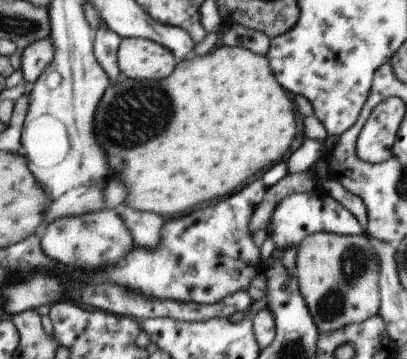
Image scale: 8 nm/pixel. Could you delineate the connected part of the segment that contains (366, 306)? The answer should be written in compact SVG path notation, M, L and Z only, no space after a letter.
M310 233L298 243L294 263L297 287L320 332L333 332L344 325L360 323L380 311L380 287L377 285L380 262L364 235Z

